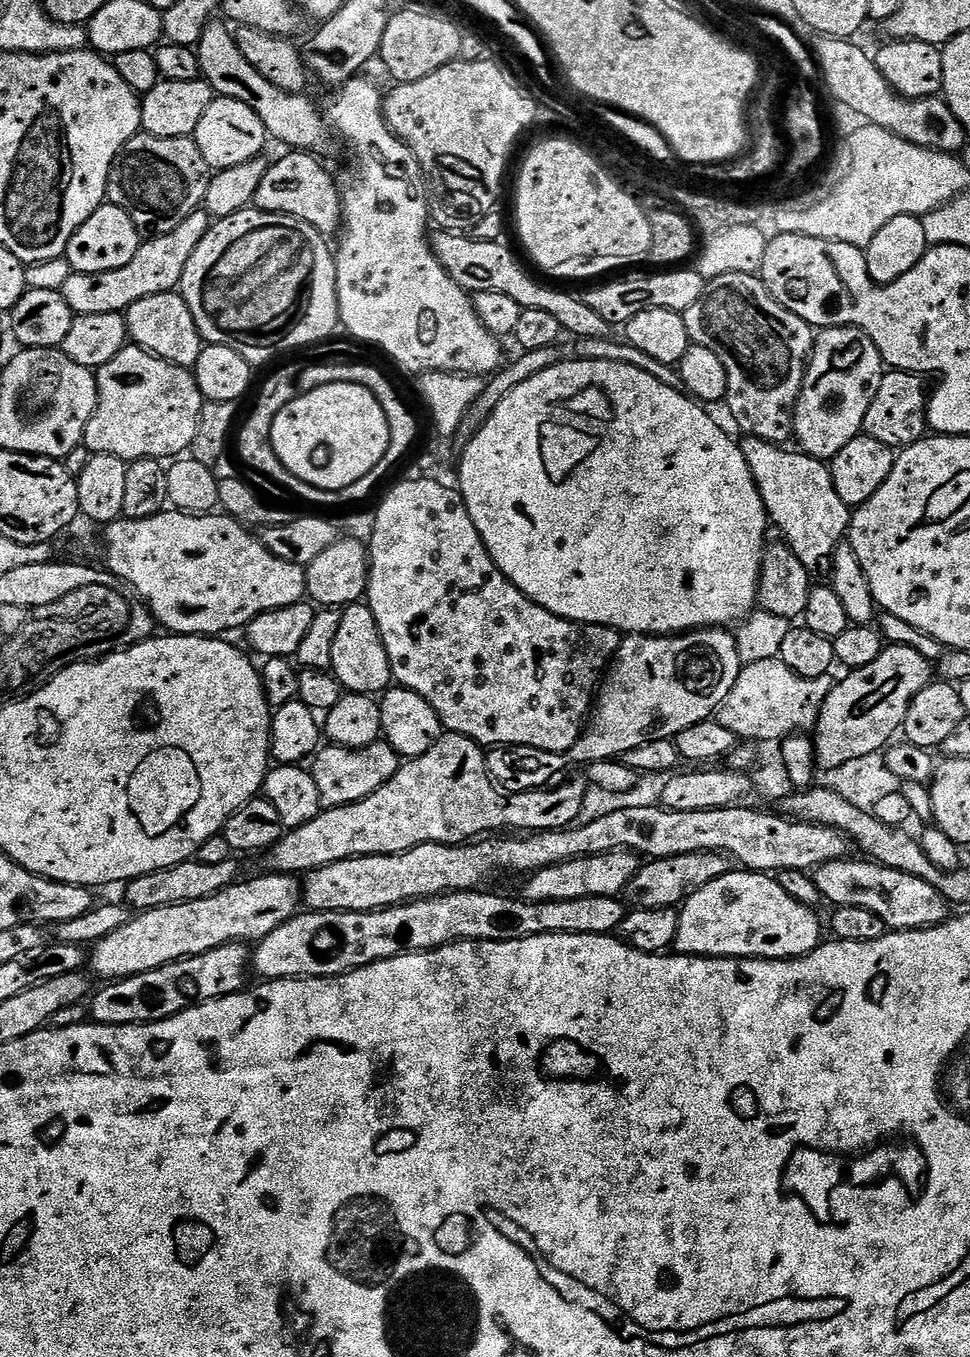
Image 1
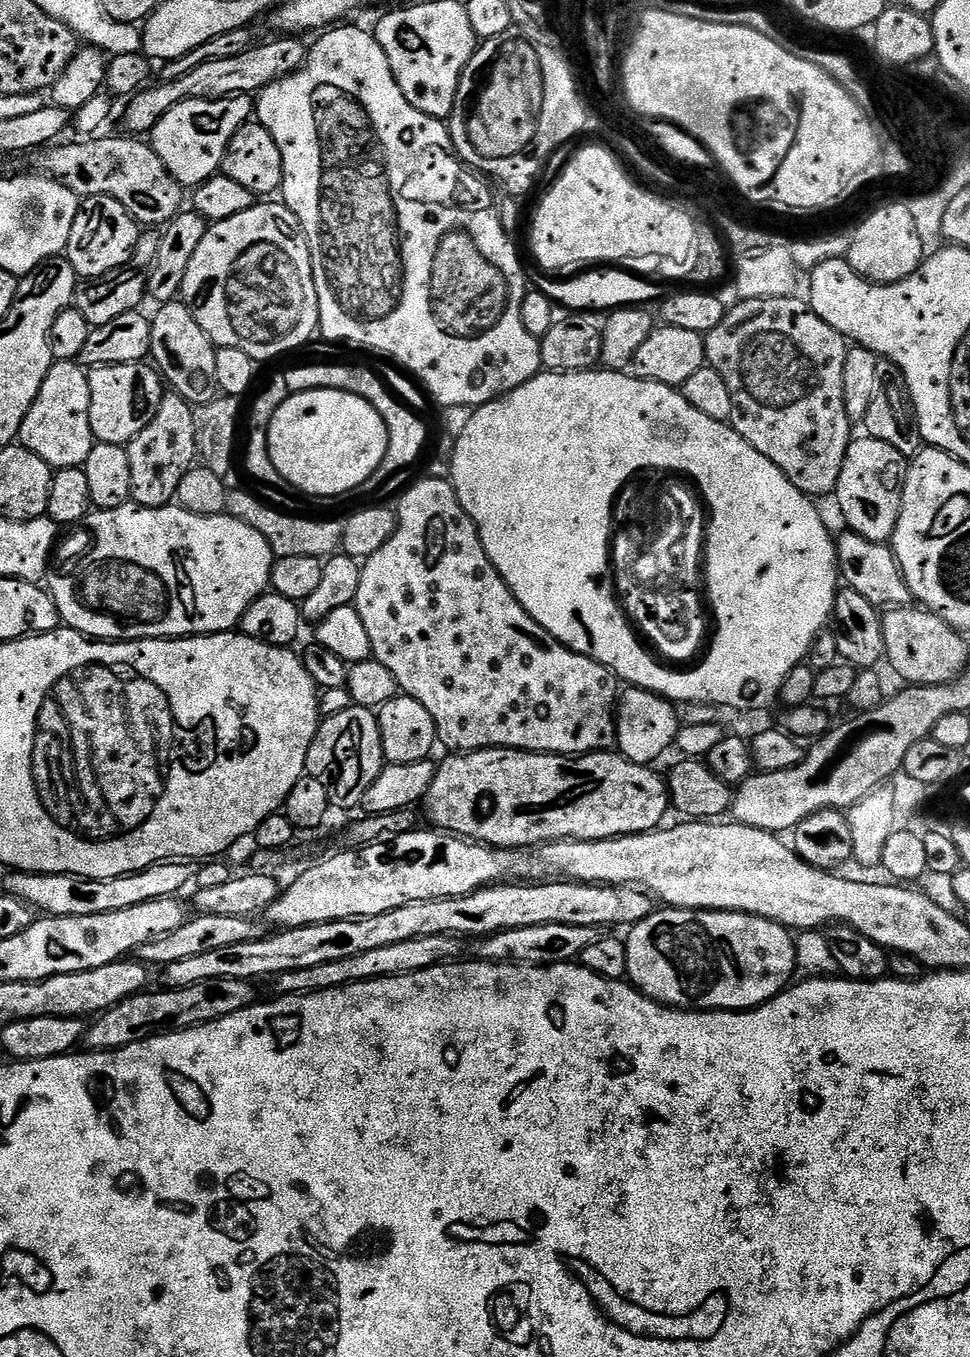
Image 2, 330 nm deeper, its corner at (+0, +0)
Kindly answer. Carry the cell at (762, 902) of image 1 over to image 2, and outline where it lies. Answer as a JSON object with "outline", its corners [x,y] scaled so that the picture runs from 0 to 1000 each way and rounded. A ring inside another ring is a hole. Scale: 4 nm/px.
{"outline":[[[688,668],[673,671],[671,675],[662,679],[651,682],[646,685],[645,695],[647,696],[647,718],[652,727],[656,728],[664,734],[675,737],[677,740],[684,740],[691,743],[702,744],[721,744],[723,746],[766,746],[773,743],[782,743],[785,740],[791,740],[809,730],[818,724],[821,719],[821,693],[818,688],[808,684],[802,679],[791,678],[785,675],[774,675],[768,672],[728,672],[715,669],[691,669]]]}

